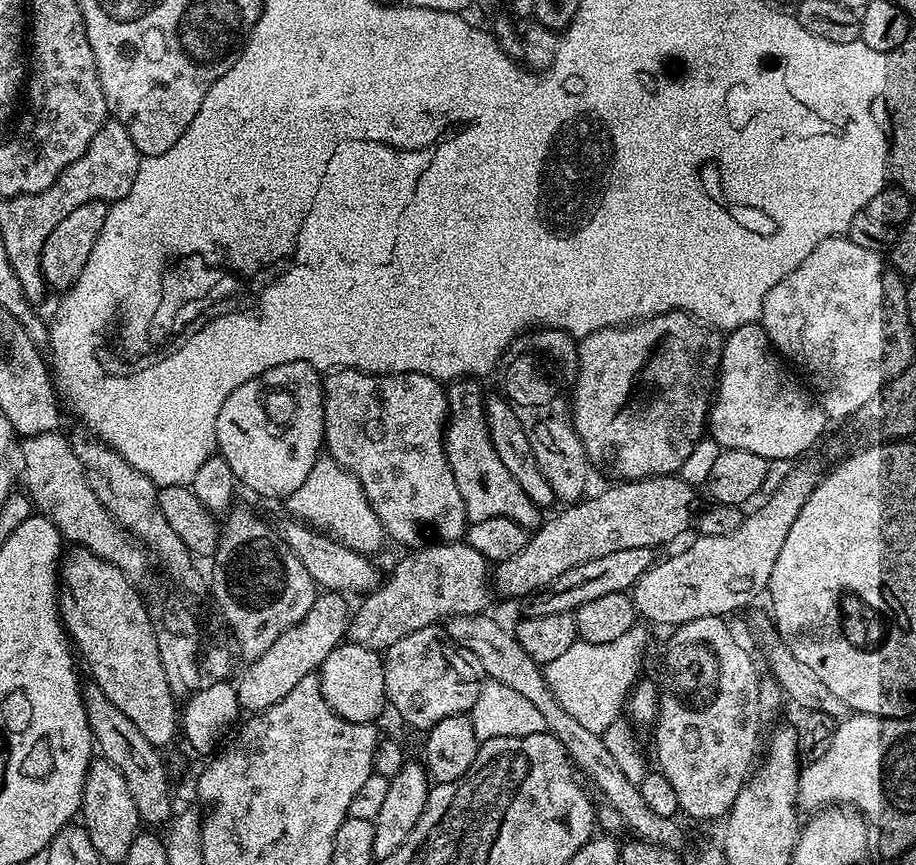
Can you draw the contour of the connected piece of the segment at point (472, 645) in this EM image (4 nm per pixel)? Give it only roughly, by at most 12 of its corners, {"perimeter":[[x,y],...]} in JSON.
{"perimeter":[[488,615],[449,616],[447,634],[487,679],[522,694],[568,759],[637,837],[682,843],[622,774],[603,735],[554,694],[509,629]]}

